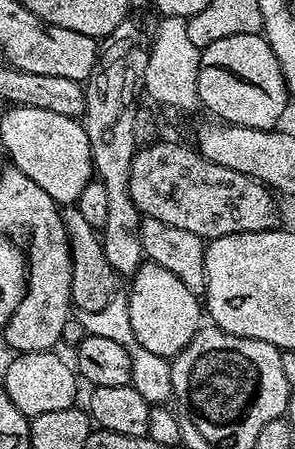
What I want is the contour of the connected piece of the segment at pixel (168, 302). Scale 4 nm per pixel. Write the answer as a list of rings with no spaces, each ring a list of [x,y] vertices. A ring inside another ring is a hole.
[[[150,260],[144,261],[143,265],[139,267],[139,271],[130,277],[129,282],[131,282],[131,290],[129,289],[127,294],[127,303],[129,304],[129,320],[133,323],[133,336],[137,336],[141,348],[168,360],[175,359],[201,328],[201,321],[199,322],[200,299],[193,292],[189,292],[189,288],[185,288],[185,284],[181,284],[181,280],[177,280],[177,276],[173,276],[173,272],[169,272],[169,268],[161,268],[161,264]]]

